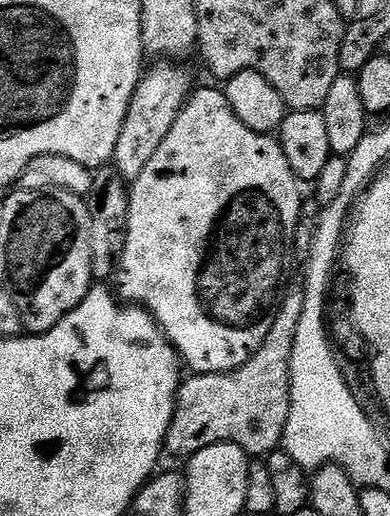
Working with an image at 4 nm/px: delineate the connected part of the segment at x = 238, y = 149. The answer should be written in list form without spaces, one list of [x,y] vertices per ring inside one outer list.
[[[202,88],[196,89],[193,94],[191,94],[190,98],[182,106],[183,109],[183,118],[179,118],[179,126],[175,126],[175,130],[171,129],[170,127],[166,127],[166,132],[171,135],[171,138],[164,135],[162,138],[163,150],[159,150],[159,154],[155,154],[155,162],[151,162],[150,166],[147,166],[147,170],[143,170],[143,178],[139,178],[139,182],[135,182],[135,190],[131,190],[131,234],[127,234],[127,254],[123,254],[123,266],[119,266],[119,282],[123,282],[123,294],[131,294],[131,304],[138,304],[142,309],[146,310],[148,314],[151,315],[152,318],[155,319],[158,327],[160,330],[163,331],[166,339],[168,342],[171,343],[172,347],[177,351],[178,357],[180,359],[183,358],[185,361],[188,362],[189,365],[192,367],[190,368],[192,371],[195,372],[202,372],[202,371],[218,371],[220,368],[226,367],[228,365],[227,362],[231,358],[231,353],[235,350],[235,339],[238,339],[240,335],[244,333],[244,330],[241,329],[239,326],[235,326],[233,328],[233,322],[229,320],[207,320],[205,316],[201,316],[201,312],[197,312],[195,310],[195,300],[193,300],[193,296],[189,296],[189,274],[191,274],[191,270],[193,270],[193,260],[195,260],[195,250],[199,248],[199,242],[207,236],[207,230],[209,230],[209,226],[215,226],[215,224],[209,224],[209,220],[213,218],[213,212],[209,212],[213,206],[217,206],[217,202],[221,200],[221,196],[241,196],[241,194],[259,194],[259,196],[265,196],[265,198],[269,198],[272,200],[273,192],[275,192],[275,178],[279,178],[279,174],[283,174],[283,158],[279,158],[279,150],[275,150],[275,146],[271,146],[271,142],[263,142],[263,138],[255,138],[255,130],[250,130],[244,124],[242,120],[240,120],[237,115],[231,110],[231,107],[227,105],[227,98],[223,94],[222,89],[216,88],[216,90],[202,90]]]

